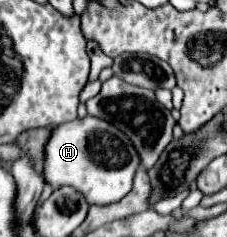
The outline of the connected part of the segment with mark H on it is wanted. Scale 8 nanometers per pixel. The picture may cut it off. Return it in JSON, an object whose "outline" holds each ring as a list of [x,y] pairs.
{"outline":[[[86,115],[84,119],[74,119],[70,123],[62,123],[52,129],[50,139],[44,147],[44,173],[42,175],[44,175],[44,181],[52,189],[60,189],[68,185],[74,191],[78,191],[90,205],[110,205],[130,193],[132,179],[138,167],[140,167],[138,153],[134,151],[130,139],[122,131],[118,131],[114,125],[110,125],[108,121]]]}

